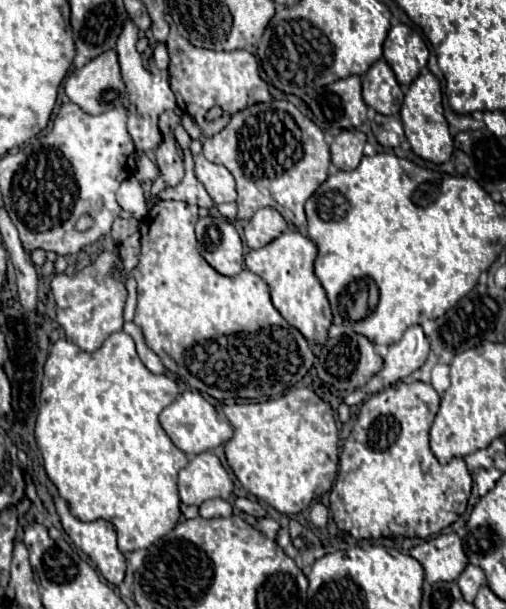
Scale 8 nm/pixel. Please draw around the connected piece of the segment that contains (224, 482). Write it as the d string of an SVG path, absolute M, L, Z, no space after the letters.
M211 451L195 455L185 469L179 471L179 497L183 505L195 505L209 499L229 499L233 481L219 457Z

